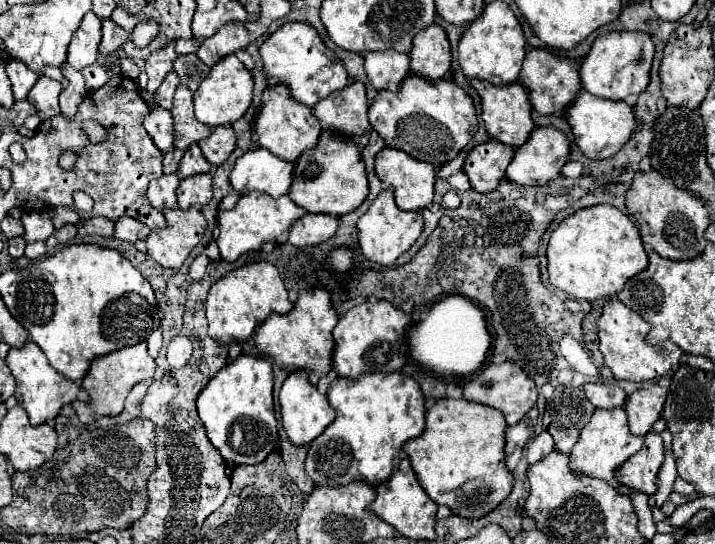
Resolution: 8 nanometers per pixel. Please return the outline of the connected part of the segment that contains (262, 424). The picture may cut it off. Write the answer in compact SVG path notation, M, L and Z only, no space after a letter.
M241 354L235 362L223 366L197 396L197 410L211 444L229 464L259 464L279 448L273 410L273 374L265 358Z

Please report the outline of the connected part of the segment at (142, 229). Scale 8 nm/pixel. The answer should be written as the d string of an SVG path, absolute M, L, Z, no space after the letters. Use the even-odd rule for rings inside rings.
M119 218L115 222L115 236L121 240L137 242L141 238L147 238L149 232L151 232L149 226L145 226L143 222L137 222L135 218Z

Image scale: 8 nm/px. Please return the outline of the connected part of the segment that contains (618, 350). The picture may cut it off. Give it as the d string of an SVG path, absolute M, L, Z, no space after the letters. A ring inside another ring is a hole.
M615 300L605 304L603 314L597 322L597 334L599 334L599 350L603 352L605 366L611 368L613 376L617 380L653 380L657 376L667 374L673 370L673 366L679 366L681 362L681 350L673 342L665 342L659 346L651 346L645 342L647 332L651 330L651 324L645 322L637 312L629 310L623 302Z

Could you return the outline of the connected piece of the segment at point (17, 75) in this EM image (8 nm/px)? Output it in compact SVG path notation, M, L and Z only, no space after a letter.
M9 58L9 62L7 62L7 74L9 74L9 80L13 84L13 96L15 96L15 100L27 98L29 90L33 88L33 82L37 82L37 78L39 78L39 74L35 74L33 70L29 70L23 62L19 62L15 58Z

